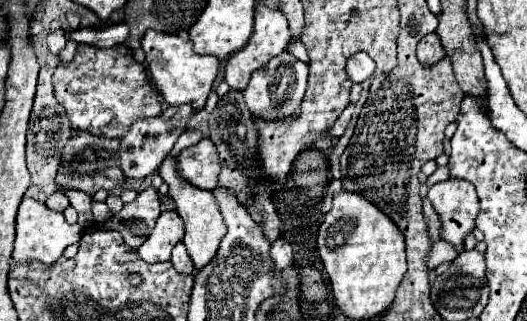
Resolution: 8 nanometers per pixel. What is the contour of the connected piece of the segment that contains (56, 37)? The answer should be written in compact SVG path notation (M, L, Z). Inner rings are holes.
M54 30L54 32L48 32L48 48L52 54L60 54L60 50L66 46L66 34L64 30Z

